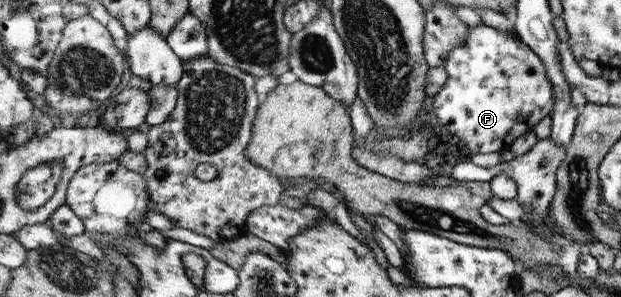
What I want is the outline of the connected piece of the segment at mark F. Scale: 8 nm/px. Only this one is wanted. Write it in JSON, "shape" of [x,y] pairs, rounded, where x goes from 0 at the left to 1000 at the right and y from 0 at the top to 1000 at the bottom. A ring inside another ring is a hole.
{"shape":[[[776,77],[763,94],[754,91],[750,125],[750,138],[723,178],[713,219],[720,239],[720,269],[715,293],[697,323],[699,343],[694,347],[705,394],[700,421],[710,428],[713,448],[723,444],[739,461],[750,525],[820,502],[829,468],[857,444],[874,394],[887,387],[895,320],[892,283],[871,189],[863,185],[828,108],[805,108],[805,98]]]}

